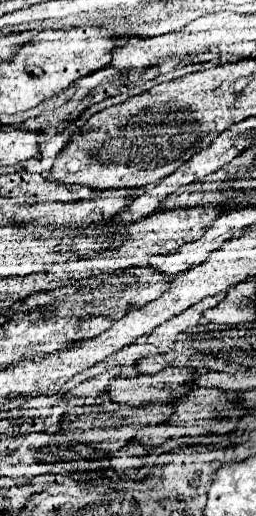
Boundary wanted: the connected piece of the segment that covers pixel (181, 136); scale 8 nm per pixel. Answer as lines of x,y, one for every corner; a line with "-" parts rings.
162,97
158,103
166,103
166,111
140,111
136,115
112,115
106,111
94,113
86,123
98,123
98,129
74,133
68,145
58,153
52,177
64,185
88,185
94,189
112,187
138,187
160,181
166,173
172,173
182,161
192,157
198,149
204,149
228,129
234,121
230,109
192,109
184,97

